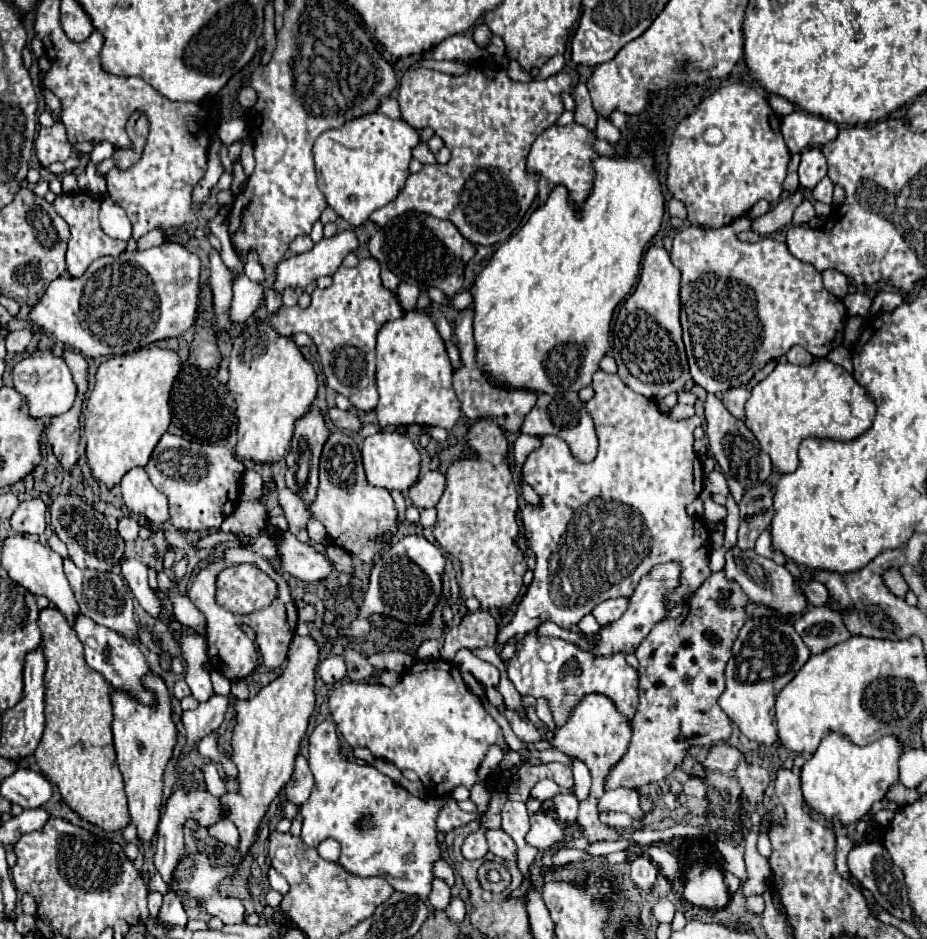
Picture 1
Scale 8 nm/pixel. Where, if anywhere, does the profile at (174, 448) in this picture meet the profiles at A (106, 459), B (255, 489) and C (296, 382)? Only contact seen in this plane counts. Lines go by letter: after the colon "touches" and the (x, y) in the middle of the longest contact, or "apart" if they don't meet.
A: touches (154, 447)
B: touches (241, 485)
C: touches (237, 457)

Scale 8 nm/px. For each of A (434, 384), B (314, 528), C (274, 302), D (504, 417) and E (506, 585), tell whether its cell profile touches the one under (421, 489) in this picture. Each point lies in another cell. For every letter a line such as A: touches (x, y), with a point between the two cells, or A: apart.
A: apart
B: apart
C: apart
D: apart
E: touches (444, 488)

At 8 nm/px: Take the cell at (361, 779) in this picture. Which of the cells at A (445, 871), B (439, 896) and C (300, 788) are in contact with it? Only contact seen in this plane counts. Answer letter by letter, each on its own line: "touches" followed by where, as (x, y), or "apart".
A: touches (432, 866)
B: touches (431, 888)
C: touches (313, 781)

